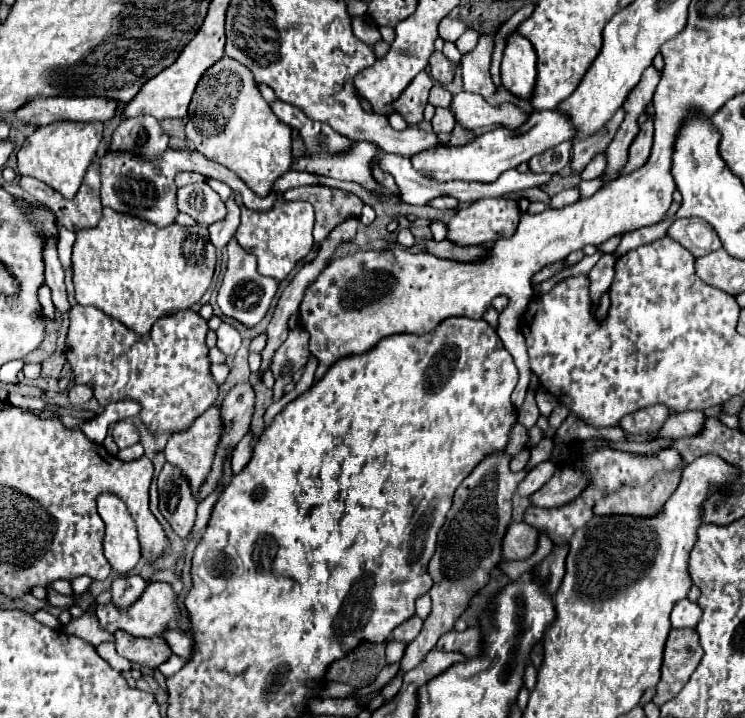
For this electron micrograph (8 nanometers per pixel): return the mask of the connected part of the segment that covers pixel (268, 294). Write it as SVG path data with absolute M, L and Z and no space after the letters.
M235 237L227 245L229 261L227 261L227 271L223 275L223 285L219 287L217 293L217 305L225 317L231 317L245 325L247 329L255 327L269 311L271 301L277 293L277 281L269 277L261 277L257 273L257 259L251 253L245 253L245 249L239 249Z

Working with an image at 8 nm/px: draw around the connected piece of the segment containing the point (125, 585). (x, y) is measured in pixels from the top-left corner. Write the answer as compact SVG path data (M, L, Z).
M127 575L127 577L117 577L111 583L111 593L113 593L113 601L119 607L129 607L133 605L133 601L137 601L137 597L143 593L145 589L145 579L141 579L139 575Z

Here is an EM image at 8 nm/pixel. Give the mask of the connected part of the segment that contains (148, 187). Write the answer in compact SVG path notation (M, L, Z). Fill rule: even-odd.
M167 149L159 157L153 157L153 159L147 159L147 161L145 161L145 157L139 157L135 153L131 155L127 151L107 151L99 159L101 205L111 207L111 209L121 211L121 213L129 213L129 215L135 213L137 217L147 219L147 221L155 223L157 227L171 225L175 221L175 215L179 213L177 203L175 203L177 187L175 187L175 181L173 181L179 171L193 171L212 179L219 179L219 181L229 181L229 185L233 185L233 191L243 197L243 205L247 209L269 211L279 197L277 193L269 193L269 197L257 197L235 173L221 167L219 163L213 163L213 161L201 157L201 153L197 153L195 149L189 149L189 151Z

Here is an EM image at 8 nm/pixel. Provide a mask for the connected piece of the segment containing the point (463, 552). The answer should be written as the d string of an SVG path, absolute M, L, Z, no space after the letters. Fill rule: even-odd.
M517 423L513 427L507 449L481 461L455 491L453 507L449 509L447 521L437 535L437 549L433 559L429 561L429 575L435 583L429 591L433 599L433 611L423 623L421 633L407 645L401 659L401 673L407 673L415 665L419 665L435 647L439 637L453 629L459 615L469 607L471 597L487 585L491 569L501 561L501 541L511 521L511 497L521 483L515 481L515 473L509 469L509 461L525 447L527 437L527 429Z

